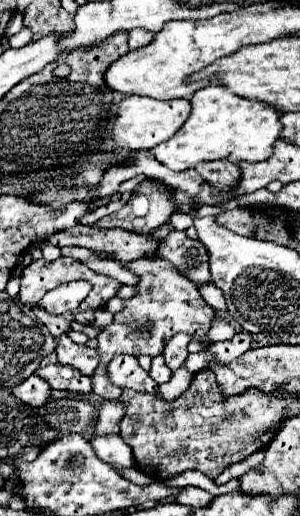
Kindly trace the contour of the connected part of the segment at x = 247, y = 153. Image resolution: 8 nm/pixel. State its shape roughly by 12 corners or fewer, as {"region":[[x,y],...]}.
{"region":[[210,84],[152,148],[174,172],[262,162],[280,112]]}

